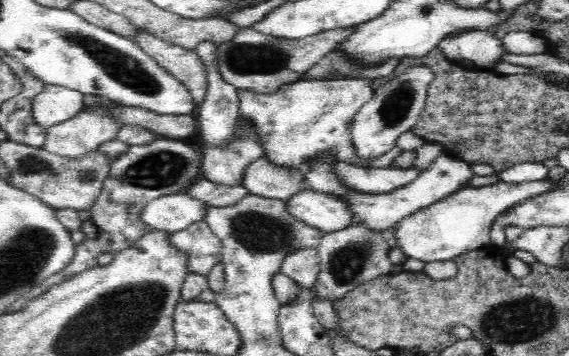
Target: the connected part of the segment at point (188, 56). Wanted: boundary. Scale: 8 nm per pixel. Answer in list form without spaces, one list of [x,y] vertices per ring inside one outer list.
[[[143,29],[138,30],[133,41],[189,89],[197,106],[193,112],[196,116],[208,89],[207,67],[198,53],[170,44]]]

